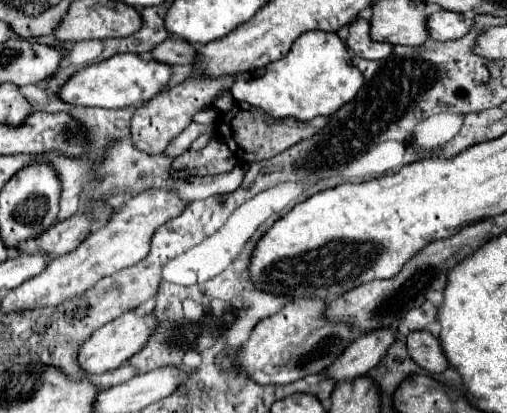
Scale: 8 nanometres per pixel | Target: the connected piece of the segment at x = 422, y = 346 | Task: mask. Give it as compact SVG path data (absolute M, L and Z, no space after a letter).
M425 329L413 331L409 335L409 355L411 355L411 359L417 361L417 365L421 365L423 369L427 369L431 373L443 373L451 367L437 335L433 335L431 331L425 331Z

